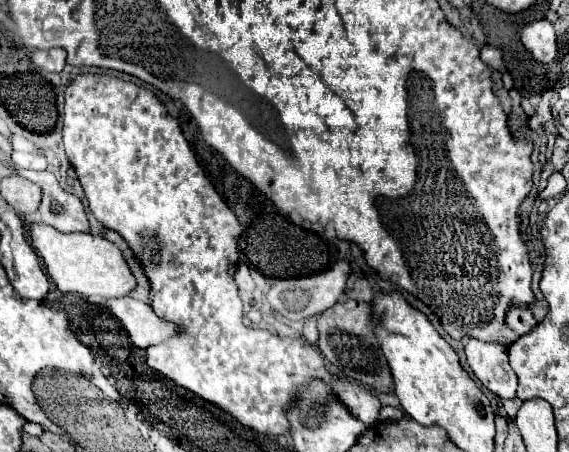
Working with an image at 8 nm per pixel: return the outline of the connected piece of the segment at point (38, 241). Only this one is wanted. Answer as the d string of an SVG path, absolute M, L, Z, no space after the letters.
M30 222L28 232L32 248L38 256L42 256L42 262L60 292L74 292L84 298L96 300L128 296L134 290L136 282L128 270L126 260L122 258L122 252L106 238L92 236L88 232L64 234L42 222Z

